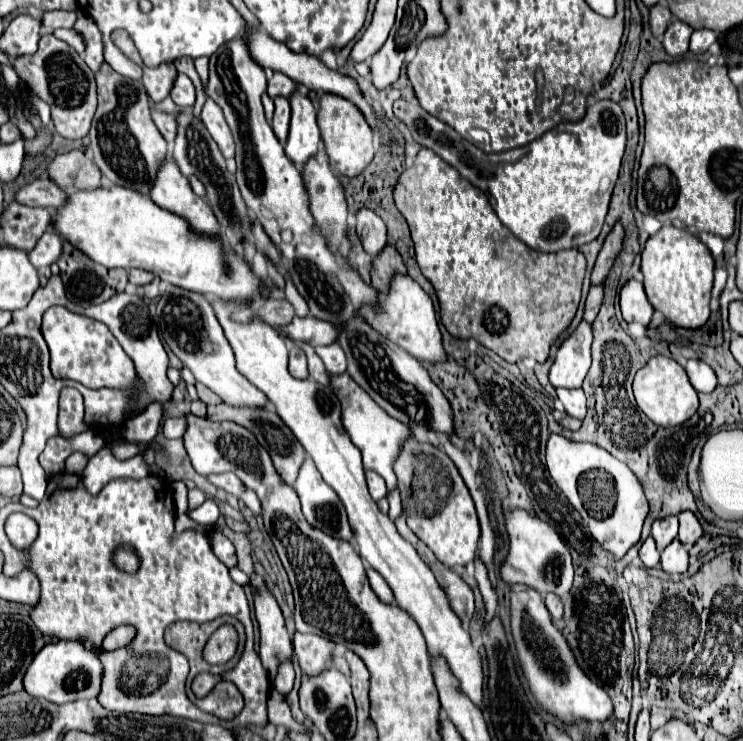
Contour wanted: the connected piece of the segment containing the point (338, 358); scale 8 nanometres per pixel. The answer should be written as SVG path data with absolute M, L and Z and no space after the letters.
M335 342L329 344L329 346L317 346L315 352L317 352L319 358L325 362L327 372L339 374L339 372L343 372L343 370L347 368L347 364L345 364L345 354L341 352L341 348L339 348Z

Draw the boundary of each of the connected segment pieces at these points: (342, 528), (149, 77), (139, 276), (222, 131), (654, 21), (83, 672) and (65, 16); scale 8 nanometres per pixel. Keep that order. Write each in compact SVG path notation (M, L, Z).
M307 458L305 464L301 466L293 488L301 500L303 516L311 526L323 530L333 538L347 540L347 542L351 540L353 532L347 522L345 508L339 496L333 492L333 488L329 488L323 482L311 458Z
M159 64L157 68L145 68L143 72L143 84L153 102L159 102L165 96L169 96L175 78L177 78L177 68L173 64Z
M133 268L129 270L129 282L135 284L135 286L141 286L141 284L149 284L153 282L153 274L151 272L145 272L145 270L139 270L139 268Z
M207 98L205 106L203 106L203 112L201 112L201 118L207 126L207 130L211 132L211 136L217 140L221 152L225 158L233 158L235 156L235 142L233 142L233 134L223 118L223 112L221 108L211 100Z
M661 4L653 6L649 12L651 12L651 16L649 16L651 32L653 32L653 36L655 36L655 38L661 38L661 36L665 34L667 26L669 26L669 22L671 22L671 16L673 16L673 14L669 12L669 8L665 8L665 6L661 6Z
M77 640L73 642L55 642L55 644L45 644L29 664L25 676L23 676L23 688L35 696L35 698L45 698L53 704L63 704L63 702L73 702L79 698L97 698L97 692L101 688L101 662L97 656Z
M43 12L41 24L43 28L55 30L55 28L73 28L77 20L77 12Z

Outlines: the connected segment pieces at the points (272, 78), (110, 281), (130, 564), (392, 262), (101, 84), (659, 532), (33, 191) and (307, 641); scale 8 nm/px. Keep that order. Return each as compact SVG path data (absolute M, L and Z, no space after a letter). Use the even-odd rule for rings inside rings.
M271 72L269 74L269 86L267 86L267 94L271 98L277 98L277 96L283 96L283 98L291 98L293 92L297 92L299 84L295 84L293 80L289 80L285 74L279 74L279 72Z
M63 242L63 254L57 260L59 270L61 270L61 280L67 290L67 298L79 306L91 306L91 304L101 304L115 296L117 292L123 292L127 286L127 270L107 270L105 266L95 264L89 260L83 252L73 248L69 242Z
M119 548L117 554L115 554L115 564L125 572L135 572L139 560L137 560L137 554L131 548Z
M387 246L377 260L373 260L373 272L371 272L371 284L379 294L389 292L389 284L395 274L405 274L407 268L399 256L399 252L393 246Z
M103 64L101 72L97 74L97 92L99 106L89 132L89 148L93 152L93 160L111 184L149 196L157 172L167 156L167 142L161 132L157 132L157 126L149 116L151 108L147 102L145 88L141 82L129 80L113 72L109 64Z
M677 516L655 520L651 526L651 536L655 538L657 550L663 550L671 540L677 538Z
M43 176L43 178L33 180L33 182L25 184L23 188L19 188L15 194L15 200L25 206L59 208L61 204L65 204L67 194L61 192L61 188L57 188L47 176Z
M295 632L293 650L295 650L295 656L297 656L297 662L299 662L301 670L307 676L317 676L333 660L335 644L331 640L327 640L327 638L317 636L317 634Z

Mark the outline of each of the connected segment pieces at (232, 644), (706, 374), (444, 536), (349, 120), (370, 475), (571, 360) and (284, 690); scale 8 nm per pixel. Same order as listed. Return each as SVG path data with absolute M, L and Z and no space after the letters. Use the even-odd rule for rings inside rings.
M225 624L209 638L203 656L209 664L223 664L233 658L235 650L237 650L237 632L233 630L233 626Z
M687 360L685 370L697 392L713 392L717 388L717 376L703 360Z
M409 438L401 450L401 456L397 458L395 468L409 528L435 552L445 566L453 568L473 562L477 554L477 540L481 536L479 520L469 490L451 458L441 448Z
M321 94L319 98L319 110L317 110L317 124L321 128L321 138L325 144L325 152L329 156L329 166L337 170L343 176L359 176L375 154L375 142L373 142L373 130L361 116L359 108L355 104L349 104L349 100L333 94Z
M367 472L367 486L369 486L369 494L375 502L379 502L381 498L385 498L387 488L385 488L385 480L381 480L381 476L377 476L377 472Z
M581 322L579 328L563 342L549 372L549 380L555 388L581 388L591 368L591 324Z
M289 660L281 662L281 666L277 668L277 676L273 678L273 686L275 686L275 690L279 690L281 694L289 694L291 688L293 688L293 680L295 680L293 662L289 662Z

